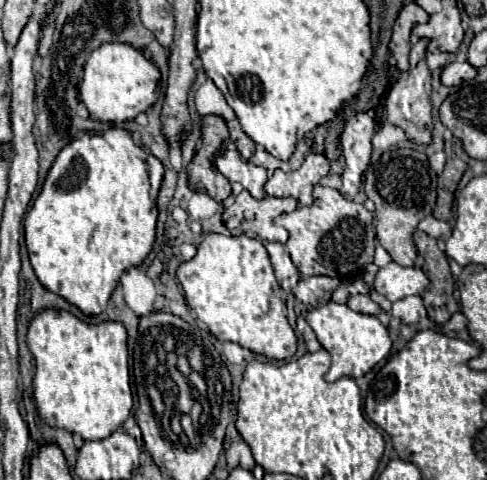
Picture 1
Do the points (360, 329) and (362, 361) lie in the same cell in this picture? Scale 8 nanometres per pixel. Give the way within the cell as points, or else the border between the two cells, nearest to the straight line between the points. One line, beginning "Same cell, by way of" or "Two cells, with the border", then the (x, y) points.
Same cell, by way of (349, 338)

